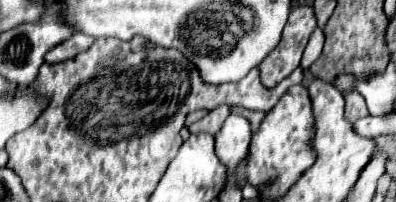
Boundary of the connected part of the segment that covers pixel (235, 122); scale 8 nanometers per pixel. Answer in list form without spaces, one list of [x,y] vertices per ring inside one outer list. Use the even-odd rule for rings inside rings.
[[[231,114],[215,134],[215,154],[227,166],[227,170],[233,172],[239,164],[243,164],[249,142],[251,124],[243,116]]]

